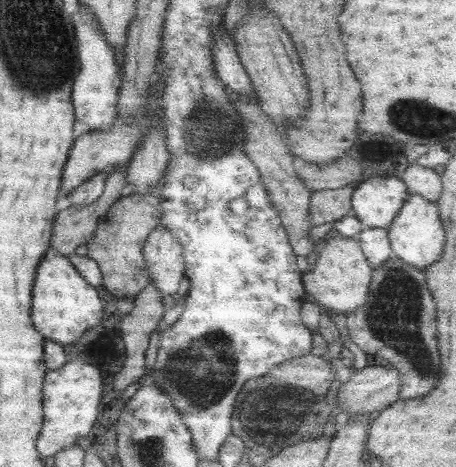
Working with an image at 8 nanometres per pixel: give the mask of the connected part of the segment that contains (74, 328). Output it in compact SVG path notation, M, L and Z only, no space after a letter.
M48 251L36 267L34 287L32 287L32 307L30 319L34 329L44 337L44 365L46 371L58 371L68 361L64 357L62 345L76 343L84 331L102 323L102 295L96 287L86 283L74 265L68 263L68 257L62 257L54 251Z

